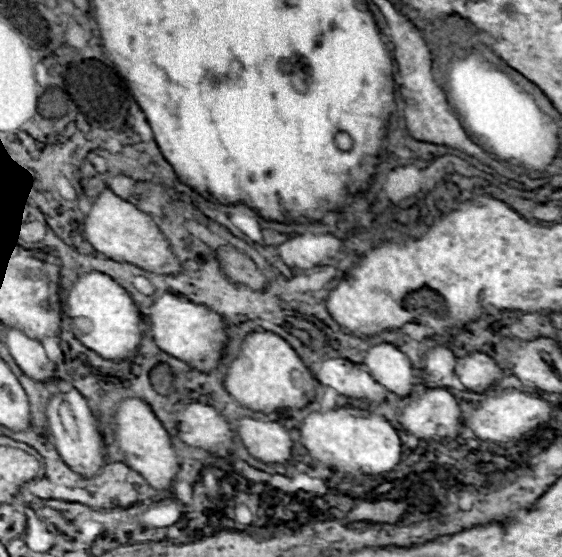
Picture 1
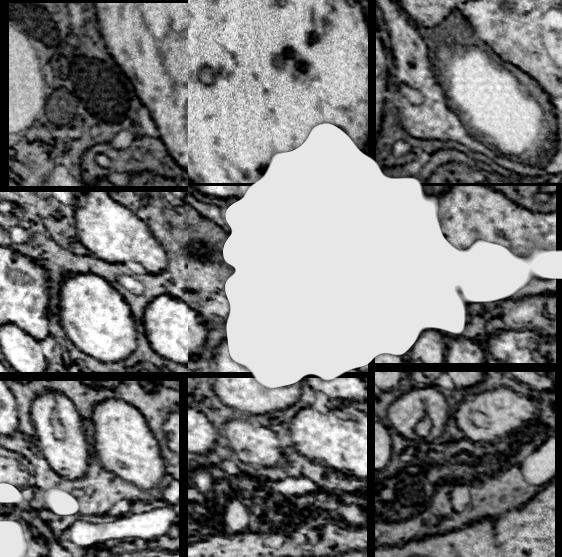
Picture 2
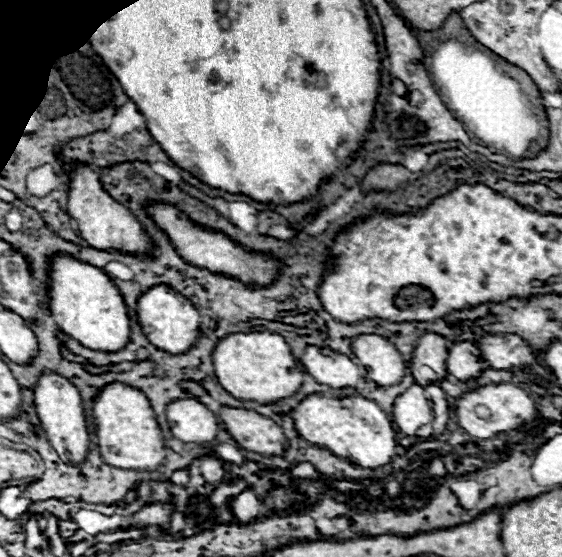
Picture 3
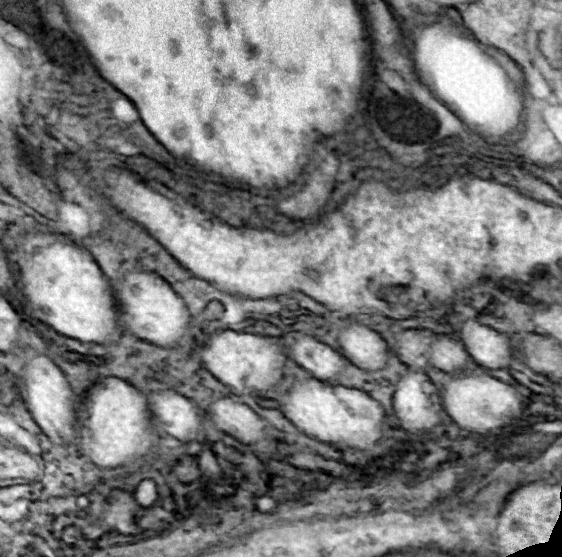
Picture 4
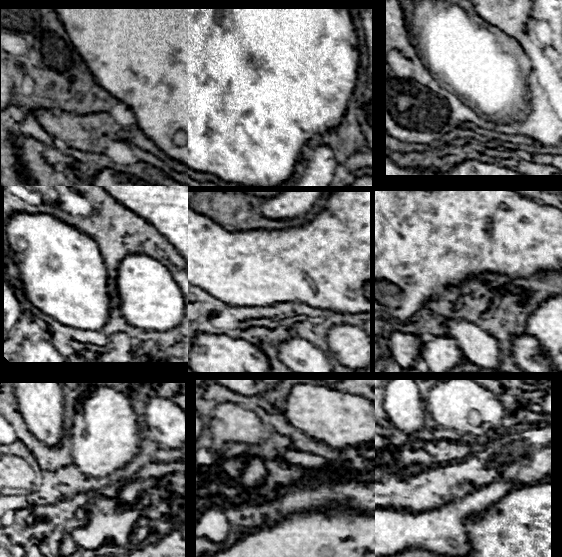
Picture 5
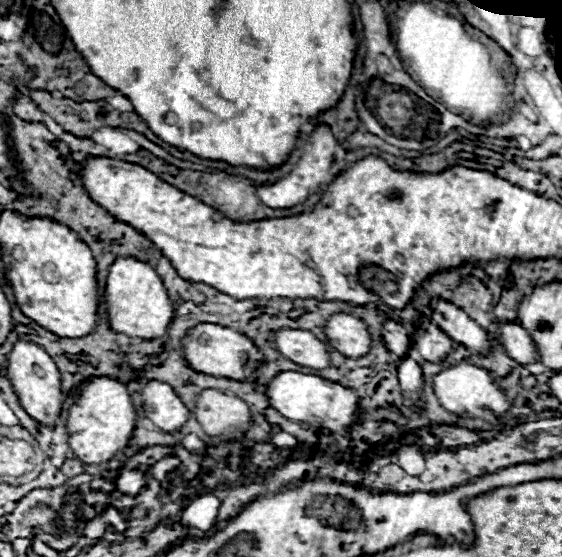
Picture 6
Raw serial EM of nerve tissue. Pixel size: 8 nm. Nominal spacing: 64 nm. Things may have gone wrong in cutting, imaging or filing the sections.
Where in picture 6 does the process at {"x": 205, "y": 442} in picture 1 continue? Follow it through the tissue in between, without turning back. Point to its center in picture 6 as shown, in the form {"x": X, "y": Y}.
{"x": 162, "y": 406}

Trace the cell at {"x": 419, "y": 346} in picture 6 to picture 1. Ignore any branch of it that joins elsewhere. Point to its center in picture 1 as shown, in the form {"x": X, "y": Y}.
{"x": 480, "y": 373}

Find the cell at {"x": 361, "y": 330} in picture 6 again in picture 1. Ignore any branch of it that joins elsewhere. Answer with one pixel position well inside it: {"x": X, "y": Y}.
{"x": 391, "y": 368}

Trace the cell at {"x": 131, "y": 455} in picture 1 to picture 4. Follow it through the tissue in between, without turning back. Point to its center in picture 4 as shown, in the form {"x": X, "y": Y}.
{"x": 115, "y": 430}

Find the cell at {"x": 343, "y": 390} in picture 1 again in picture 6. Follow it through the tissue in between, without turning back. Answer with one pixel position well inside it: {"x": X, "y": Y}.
{"x": 301, "y": 347}

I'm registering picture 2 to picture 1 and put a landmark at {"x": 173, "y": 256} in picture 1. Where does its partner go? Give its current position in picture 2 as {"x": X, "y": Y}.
{"x": 173, "y": 262}

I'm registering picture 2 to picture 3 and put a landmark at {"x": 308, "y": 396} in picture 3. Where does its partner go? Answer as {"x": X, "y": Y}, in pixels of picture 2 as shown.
{"x": 300, "y": 402}

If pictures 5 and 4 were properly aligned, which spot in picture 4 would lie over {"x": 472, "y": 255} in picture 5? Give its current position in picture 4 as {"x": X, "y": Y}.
{"x": 472, "y": 250}

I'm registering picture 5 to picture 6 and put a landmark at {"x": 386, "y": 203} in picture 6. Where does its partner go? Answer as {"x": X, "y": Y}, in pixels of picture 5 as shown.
{"x": 386, "y": 208}

